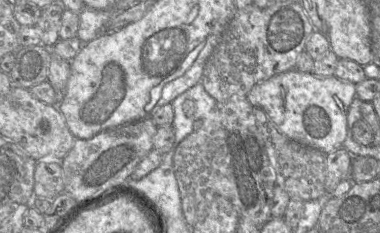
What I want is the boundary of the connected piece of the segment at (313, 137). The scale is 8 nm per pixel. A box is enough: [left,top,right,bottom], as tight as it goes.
[247,69,356,154]

